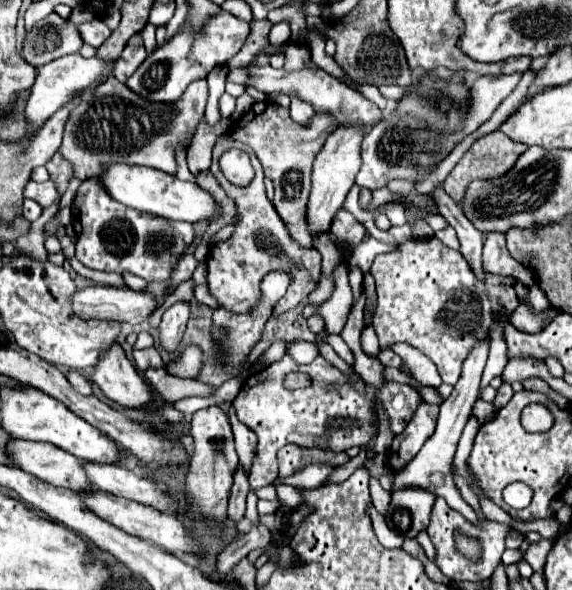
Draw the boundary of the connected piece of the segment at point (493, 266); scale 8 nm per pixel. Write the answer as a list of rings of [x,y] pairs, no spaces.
[[[490,233],[490,237],[486,237],[484,241],[484,269],[490,275],[516,277],[528,287],[536,283],[532,273],[528,269],[522,269],[522,265],[510,257],[506,249],[506,237],[502,237],[500,233]]]

